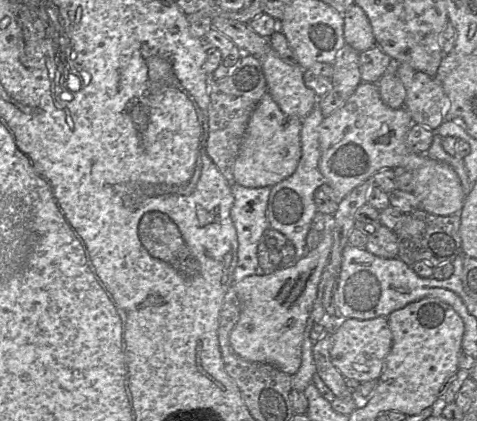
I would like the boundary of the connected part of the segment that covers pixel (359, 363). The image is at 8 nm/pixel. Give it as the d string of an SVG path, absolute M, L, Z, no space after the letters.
M387 317L368 320L342 319L332 332L331 361L344 378L366 382L378 380L392 347L392 332Z

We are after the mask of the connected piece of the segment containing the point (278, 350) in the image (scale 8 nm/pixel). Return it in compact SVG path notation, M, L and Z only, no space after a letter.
M325 214L325 228L317 248L286 268L248 276L235 284L242 307L229 338L235 354L246 361L273 365L290 376L297 373L302 361L305 328L332 245L333 215Z

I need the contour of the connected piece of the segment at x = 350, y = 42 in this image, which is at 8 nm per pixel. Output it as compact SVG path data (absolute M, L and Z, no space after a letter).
M352 4L343 15L343 37L345 44L358 52L376 45L372 26L364 10Z

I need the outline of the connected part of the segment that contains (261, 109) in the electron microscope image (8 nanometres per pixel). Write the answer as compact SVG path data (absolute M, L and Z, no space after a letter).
M266 92L252 112L233 165L233 182L250 188L272 187L291 176L301 158L302 120L281 111Z

